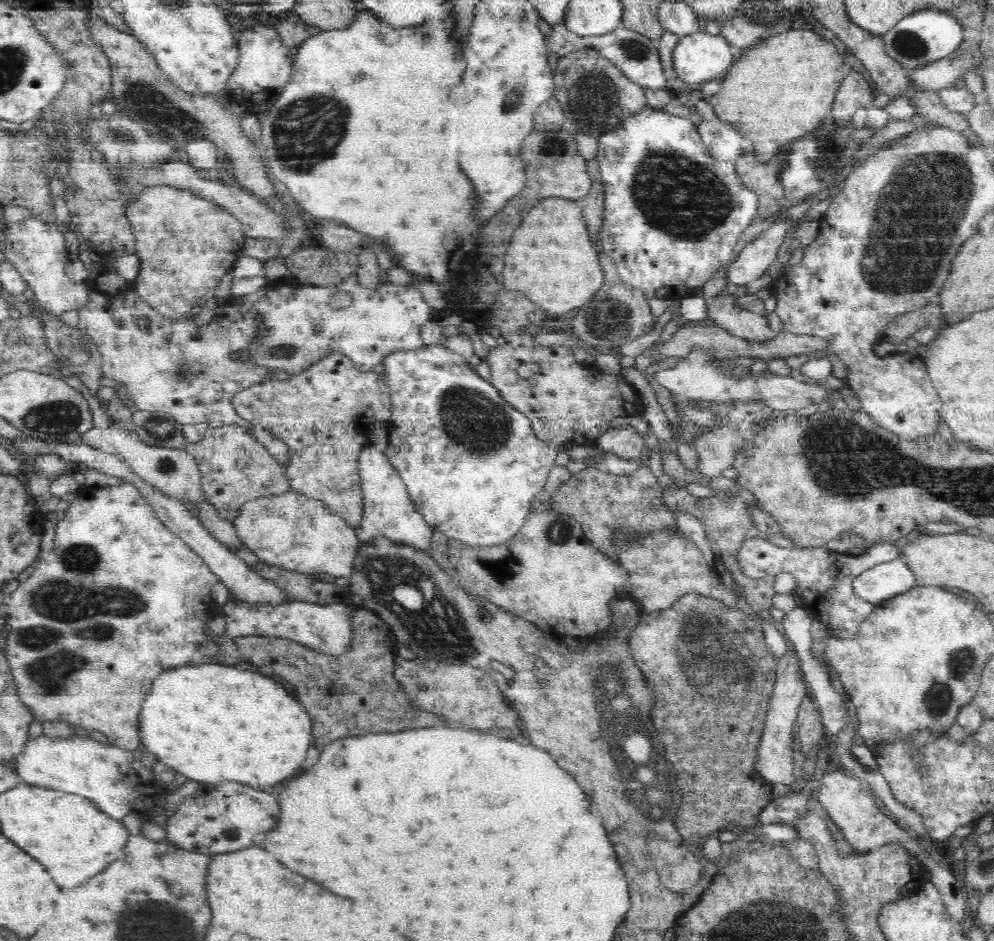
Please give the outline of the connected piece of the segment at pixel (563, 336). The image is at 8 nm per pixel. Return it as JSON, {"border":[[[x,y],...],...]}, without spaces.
{"border":[[[598,252],[598,254],[605,278],[600,290],[597,290],[588,302],[579,307],[578,313],[569,321],[570,326],[568,328],[573,328],[571,331],[560,330],[556,335],[554,332],[538,333],[533,336],[533,340],[537,344],[542,346],[566,346],[572,351],[578,347],[584,348],[586,346],[595,353],[614,353],[622,348],[626,342],[636,340],[638,336],[644,336],[644,334],[654,330],[655,322],[654,318],[652,318],[652,312],[650,312],[650,328],[646,328],[646,330],[644,328],[634,328],[634,326],[628,328],[626,321],[630,318],[630,306],[627,303],[632,304],[632,300],[634,300],[634,304],[642,302],[643,295],[641,291],[630,287],[618,276],[614,262],[604,252]]]}

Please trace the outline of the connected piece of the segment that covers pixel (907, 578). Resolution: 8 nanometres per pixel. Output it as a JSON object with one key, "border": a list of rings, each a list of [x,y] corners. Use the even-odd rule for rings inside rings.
{"border":[[[897,557],[888,562],[876,564],[870,570],[856,576],[853,589],[859,598],[878,605],[908,592],[916,585],[915,574],[910,570],[907,562],[903,557]]]}

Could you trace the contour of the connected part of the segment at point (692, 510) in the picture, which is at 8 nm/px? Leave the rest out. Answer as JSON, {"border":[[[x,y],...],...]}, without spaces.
{"border":[[[672,482],[663,494],[664,502],[667,508],[672,512],[690,514],[699,519],[704,526],[711,549],[716,558],[734,572],[736,578],[736,569],[739,568],[737,553],[745,541],[749,539],[768,539],[766,535],[755,528],[742,497],[731,497],[720,499],[717,497],[700,498],[689,494],[686,489],[677,488]]]}

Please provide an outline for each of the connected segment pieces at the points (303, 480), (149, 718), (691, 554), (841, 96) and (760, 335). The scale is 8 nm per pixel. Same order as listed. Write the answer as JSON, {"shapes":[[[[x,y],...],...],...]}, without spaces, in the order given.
{"shapes":[[[[332,351],[312,363],[305,371],[291,375],[290,379],[250,385],[235,394],[232,404],[240,418],[251,425],[263,426],[272,436],[288,445],[291,458],[286,478],[290,490],[323,502],[330,512],[342,518],[354,530],[362,523],[364,497],[358,460],[362,449],[370,445],[368,424],[372,424],[374,420],[387,424],[391,416],[391,394],[384,377],[373,370],[361,371],[346,355]]],[[[206,662],[200,665],[190,664],[176,667],[174,670],[161,672],[157,678],[158,680],[154,680],[150,694],[146,696],[146,700],[144,700],[144,704],[141,706],[142,712],[139,714],[139,738],[141,743],[144,744],[144,748],[154,756],[157,756],[159,762],[173,768],[189,780],[202,782],[207,785],[216,785],[225,781],[241,782],[258,790],[264,791],[269,789],[275,791],[306,760],[306,750],[310,748],[313,742],[313,740],[310,740],[310,736],[312,736],[311,716],[308,716],[308,713],[299,703],[298,699],[290,696],[290,693],[286,691],[282,683],[276,683],[272,677],[266,677],[266,675],[257,673],[256,670],[250,671],[247,669],[242,672],[242,670],[234,668],[232,664],[223,665],[222,662]]],[[[676,529],[654,531],[637,543],[630,543],[624,535],[618,535],[615,544],[619,546],[617,561],[629,574],[621,595],[632,598],[641,608],[642,614],[666,610],[677,598],[689,593],[706,596],[724,603],[724,607],[735,609],[734,592],[724,586],[722,577],[708,565],[698,547],[678,534]]],[[[849,70],[836,94],[832,108],[832,119],[840,127],[851,126],[851,119],[858,108],[872,105],[872,87],[856,71]]],[[[728,282],[722,293],[706,301],[710,323],[727,330],[734,336],[747,339],[748,342],[768,342],[776,335],[766,321],[753,311],[738,307],[733,297],[737,285]]]]}

